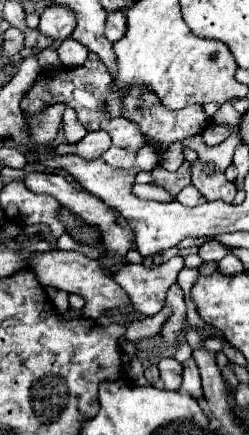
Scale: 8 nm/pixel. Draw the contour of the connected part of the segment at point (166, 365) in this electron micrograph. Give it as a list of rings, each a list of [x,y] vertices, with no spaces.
[[[163,358],[159,362],[159,370],[161,370],[161,380],[165,382],[167,390],[179,390],[181,388],[183,366],[175,358]]]

